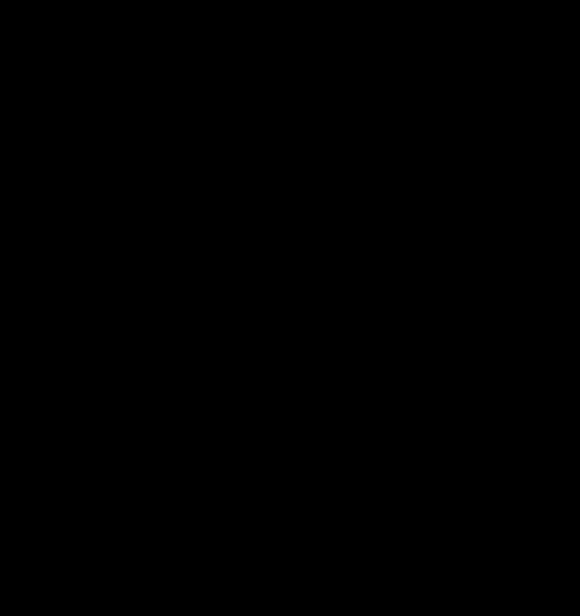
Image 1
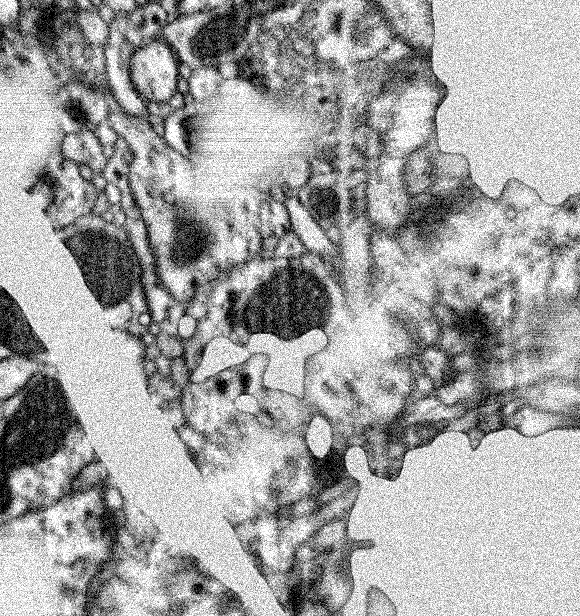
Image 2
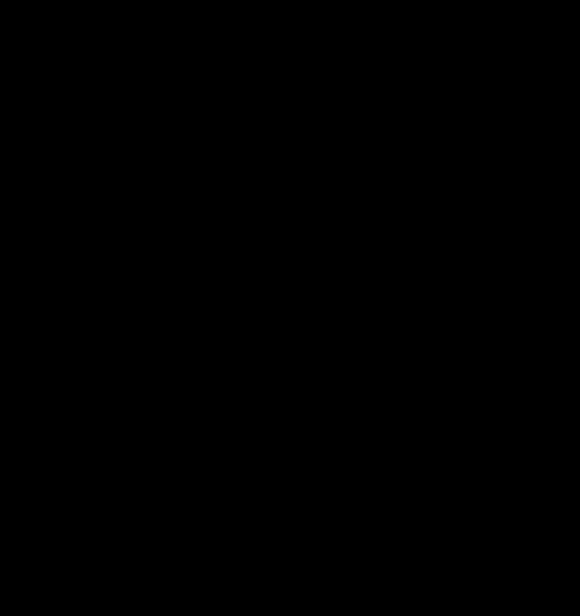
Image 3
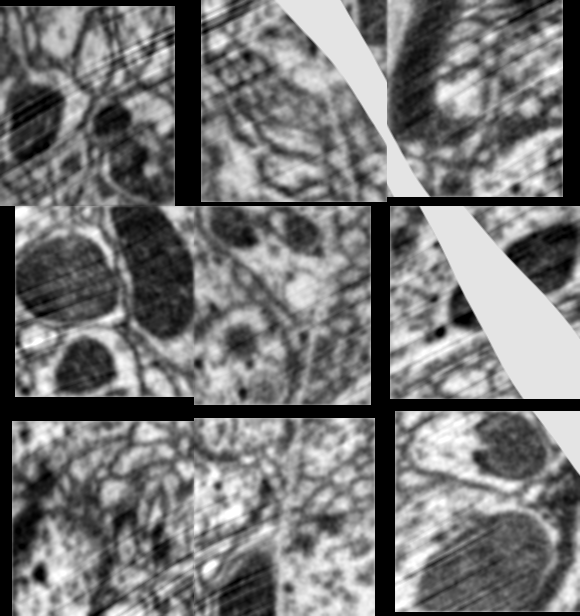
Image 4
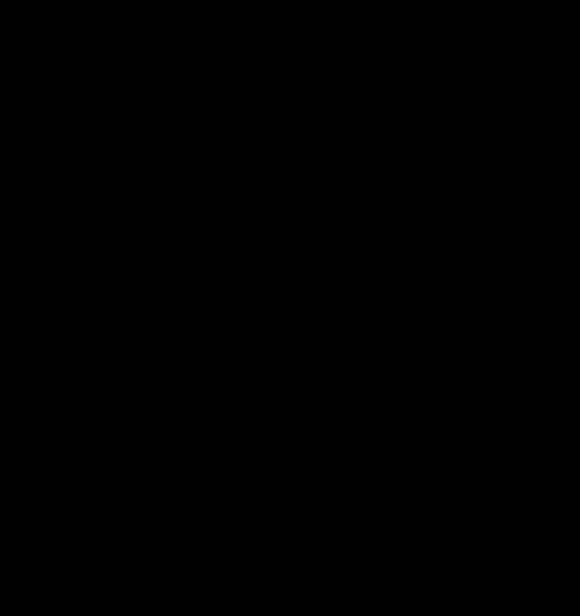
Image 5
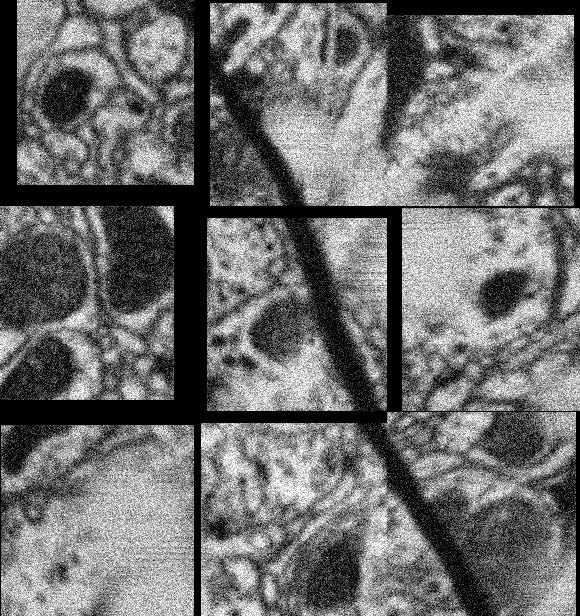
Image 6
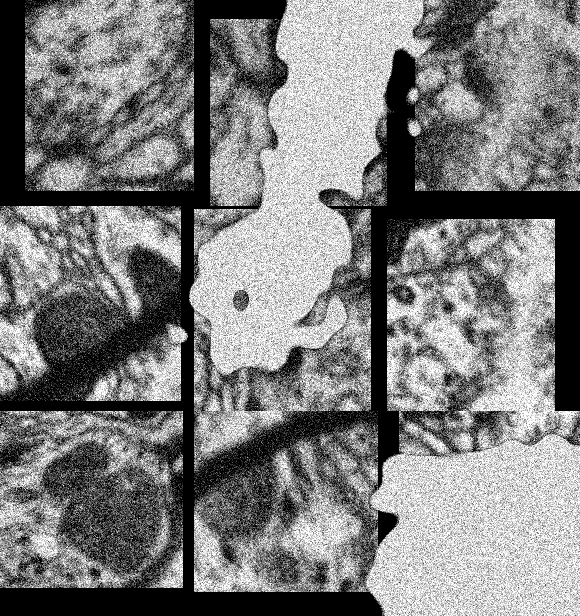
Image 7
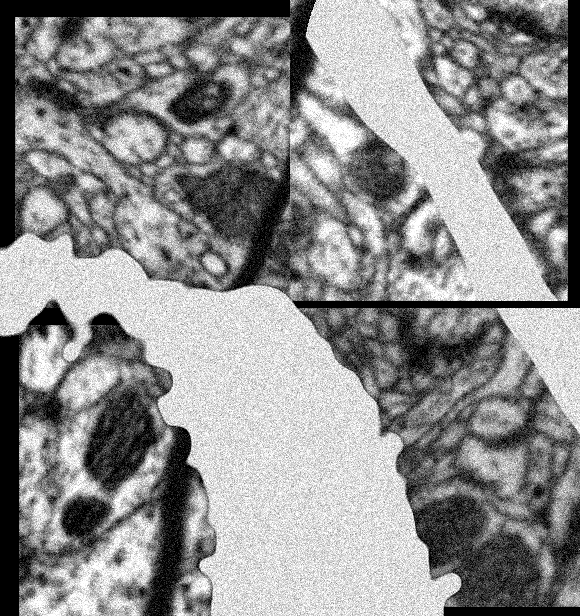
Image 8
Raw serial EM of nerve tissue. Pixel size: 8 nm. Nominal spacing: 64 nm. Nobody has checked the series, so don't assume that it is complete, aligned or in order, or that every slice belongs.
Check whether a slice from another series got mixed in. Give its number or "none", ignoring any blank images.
none

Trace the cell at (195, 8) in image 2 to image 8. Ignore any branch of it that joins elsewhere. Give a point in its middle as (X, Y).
(208, 44)

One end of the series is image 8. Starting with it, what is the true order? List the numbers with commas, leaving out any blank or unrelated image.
8, 2, 7, 6, 4

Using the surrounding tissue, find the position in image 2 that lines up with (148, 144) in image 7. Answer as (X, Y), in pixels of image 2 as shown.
(549, 375)

